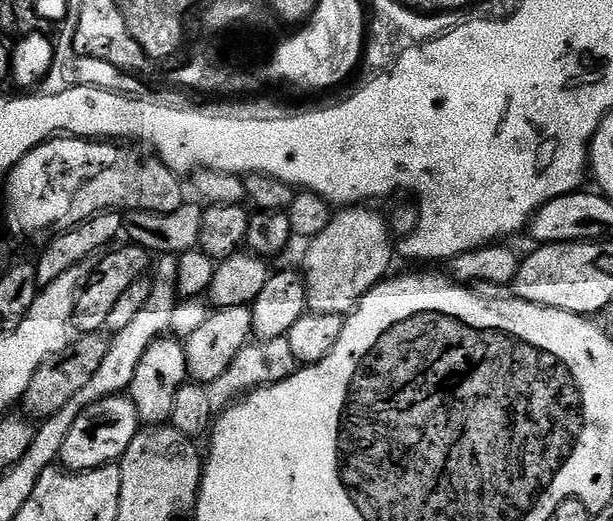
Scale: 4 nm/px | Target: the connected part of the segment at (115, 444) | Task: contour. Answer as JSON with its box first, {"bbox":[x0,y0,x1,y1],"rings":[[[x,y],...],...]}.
{"bbox":[61,395,139,472],"rings":[[[129,395],[109,396],[106,400],[83,408],[82,416],[72,422],[72,430],[68,430],[68,438],[64,438],[61,467],[67,472],[88,472],[121,461],[139,430],[136,406],[130,401]]]}

